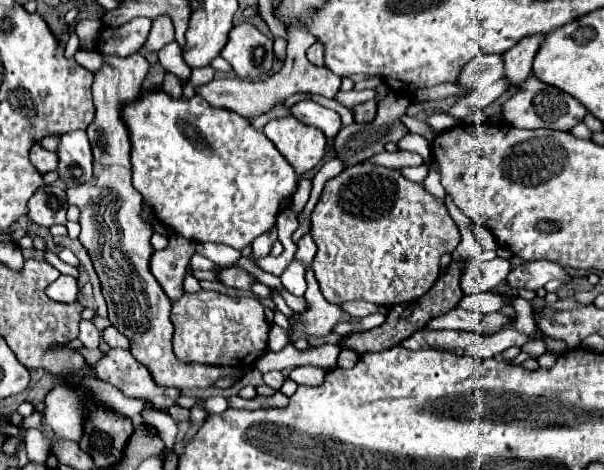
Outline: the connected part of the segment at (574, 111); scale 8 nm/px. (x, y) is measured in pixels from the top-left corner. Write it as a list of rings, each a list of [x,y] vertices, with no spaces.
[[[527,77],[521,85],[519,85],[519,93],[513,95],[505,105],[503,105],[503,117],[509,125],[513,127],[521,127],[521,129],[539,129],[539,127],[547,127],[547,129],[559,129],[559,131],[569,131],[571,127],[575,127],[577,123],[583,121],[583,117],[587,115],[587,109],[569,93],[547,85],[543,81],[539,81],[537,77]]]

